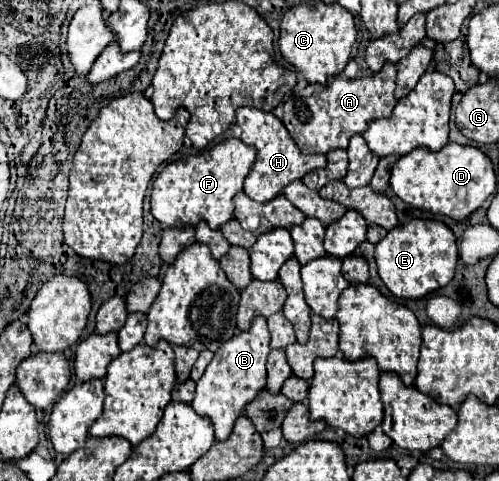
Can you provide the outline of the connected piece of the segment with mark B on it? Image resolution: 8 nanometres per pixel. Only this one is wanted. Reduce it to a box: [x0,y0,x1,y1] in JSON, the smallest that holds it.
[192,317,270,441]

